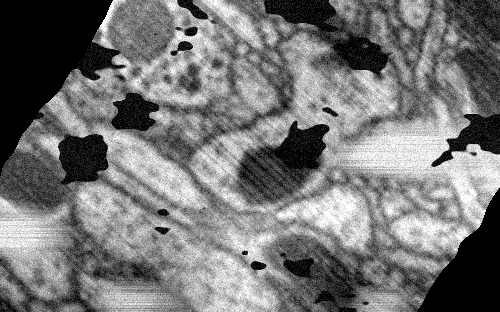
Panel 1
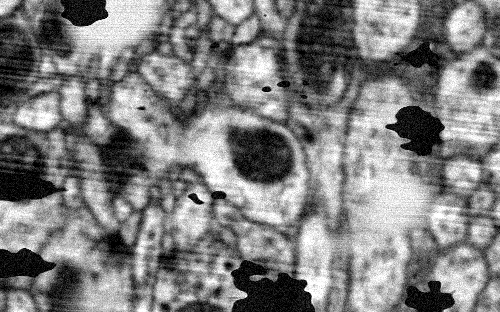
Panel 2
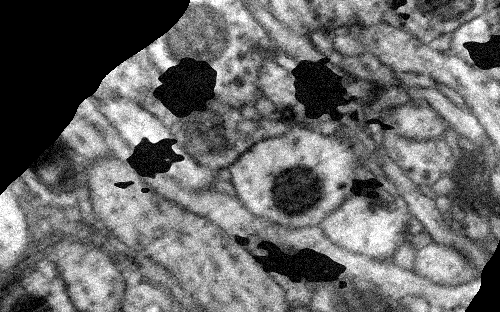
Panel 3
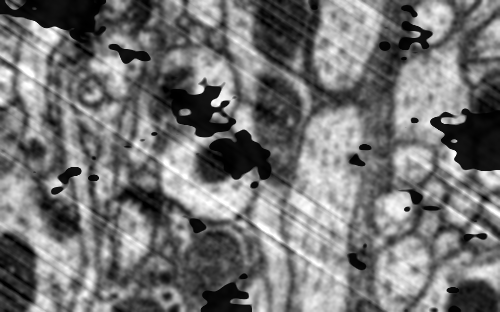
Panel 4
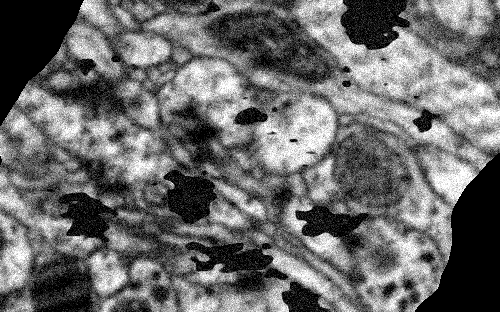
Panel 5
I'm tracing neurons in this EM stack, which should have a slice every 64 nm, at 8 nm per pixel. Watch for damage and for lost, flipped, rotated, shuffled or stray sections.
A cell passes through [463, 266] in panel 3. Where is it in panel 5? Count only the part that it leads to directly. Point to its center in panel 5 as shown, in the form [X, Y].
[137, 49]

